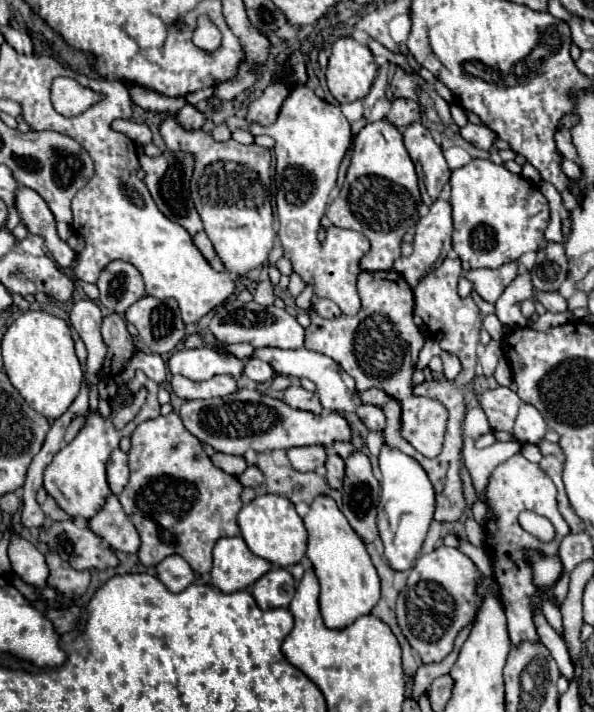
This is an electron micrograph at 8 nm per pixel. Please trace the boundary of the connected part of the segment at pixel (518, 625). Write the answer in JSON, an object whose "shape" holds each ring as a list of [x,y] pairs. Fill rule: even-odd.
{"shape":[[[517,452],[517,454],[513,454],[513,458],[505,460],[503,464],[499,464],[491,472],[489,482],[485,486],[485,492],[483,492],[483,500],[487,502],[487,522],[483,526],[485,550],[491,558],[493,578],[499,584],[501,602],[503,602],[505,616],[507,616],[511,646],[519,646],[521,642],[527,642],[527,640],[533,644],[539,644],[541,640],[539,640],[537,626],[535,626],[533,618],[535,618],[535,614],[541,614],[541,604],[545,600],[555,604],[555,596],[553,596],[551,586],[545,588],[543,594],[539,594],[539,588],[533,582],[533,568],[529,562],[529,550],[533,550],[541,556],[547,556],[547,558],[557,556],[559,554],[559,542],[571,532],[569,524],[563,520],[563,516],[557,508],[557,488],[539,464],[529,462],[521,452]],[[523,510],[533,510],[533,512],[549,518],[557,530],[555,540],[545,544],[545,542],[537,540],[535,536],[531,536],[529,532],[525,532],[517,522],[517,516]]]}

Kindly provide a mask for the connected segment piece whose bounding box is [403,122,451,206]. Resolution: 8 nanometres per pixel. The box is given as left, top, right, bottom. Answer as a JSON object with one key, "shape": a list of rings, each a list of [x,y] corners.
{"shape":[[[413,122],[403,132],[403,138],[411,160],[421,164],[423,170],[423,179],[419,179],[425,187],[421,192],[422,202],[431,206],[451,176],[451,170],[443,158],[443,150],[439,144],[435,144],[431,132],[421,122]]]}

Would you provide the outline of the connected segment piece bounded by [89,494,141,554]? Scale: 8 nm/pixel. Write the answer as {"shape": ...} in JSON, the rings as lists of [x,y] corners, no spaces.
{"shape":[[[113,494],[109,496],[109,500],[101,508],[101,512],[97,512],[97,516],[93,516],[89,520],[89,528],[99,538],[103,538],[113,550],[127,552],[127,554],[139,552],[141,538],[139,538],[137,530],[133,528],[129,516],[121,508],[117,496],[113,496]]]}

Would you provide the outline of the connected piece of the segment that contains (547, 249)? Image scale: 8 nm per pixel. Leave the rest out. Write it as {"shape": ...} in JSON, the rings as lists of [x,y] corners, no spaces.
{"shape":[[[545,244],[537,252],[537,262],[531,268],[531,280],[539,292],[555,292],[567,278],[569,260],[565,256],[563,244]]]}

